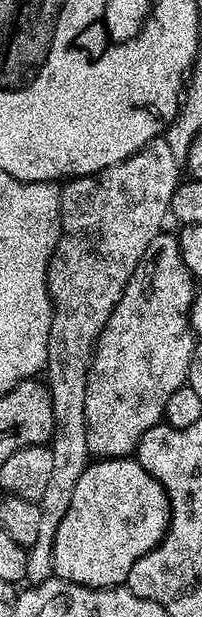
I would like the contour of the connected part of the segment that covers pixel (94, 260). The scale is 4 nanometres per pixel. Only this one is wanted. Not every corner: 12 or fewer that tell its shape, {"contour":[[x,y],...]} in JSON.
{"contour":[[166,139],[66,181],[47,267],[53,471],[26,579],[92,459],[87,379],[181,183]]}

